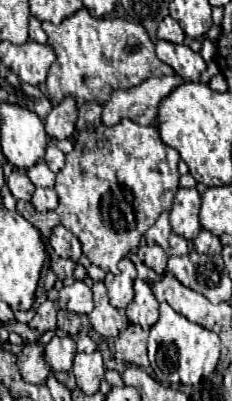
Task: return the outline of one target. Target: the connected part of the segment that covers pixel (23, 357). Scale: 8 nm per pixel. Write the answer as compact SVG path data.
M39 343L23 347L23 351L17 355L17 367L23 381L33 385L45 383L45 379L51 375L51 371L43 361L43 345Z

